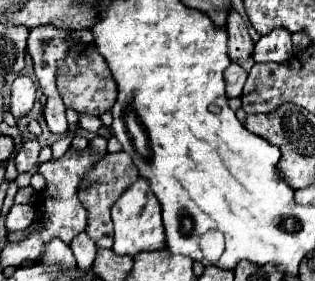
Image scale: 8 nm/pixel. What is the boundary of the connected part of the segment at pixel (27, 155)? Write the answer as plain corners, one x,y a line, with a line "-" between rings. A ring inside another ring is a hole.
24,141
22,149
16,157
16,169
18,173
34,173
38,167
38,155
40,155
40,145
38,141

